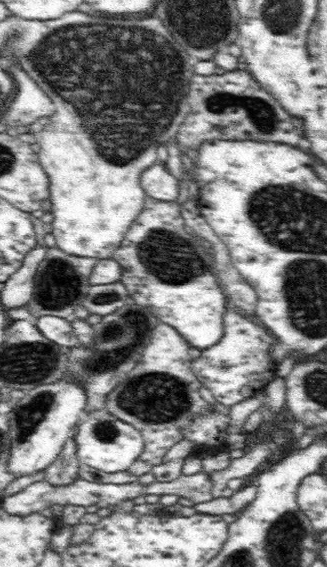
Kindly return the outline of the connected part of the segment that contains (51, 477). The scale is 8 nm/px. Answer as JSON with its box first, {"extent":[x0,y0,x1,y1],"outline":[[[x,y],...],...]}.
{"extent":[45,427,80,486],"outline":[[[77,427],[66,441],[66,448],[54,459],[51,466],[46,468],[45,481],[54,486],[68,486],[78,477],[80,463],[77,461],[75,441]]]}

